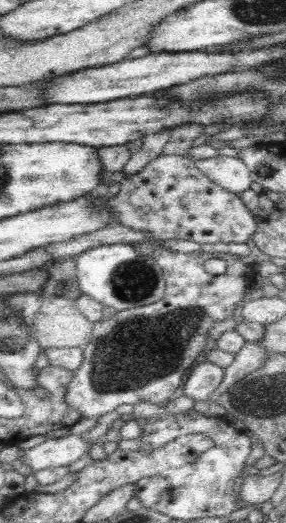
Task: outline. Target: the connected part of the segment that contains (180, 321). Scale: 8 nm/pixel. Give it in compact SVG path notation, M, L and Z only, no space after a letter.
M157 244L157 249L154 250L154 253L150 256L156 260L156 263L158 263L158 265L162 267L162 271L164 271L166 280L165 296L155 304L146 304L146 306L128 308L128 310L124 312L117 311L112 318L101 319L99 322L93 324L93 332L90 342L82 348L82 362L80 362L80 366L78 366L74 371L74 376L68 380L67 390L64 396L64 403L69 408L78 411L80 420L82 418L99 418L104 414L114 412L117 407L125 404L136 406L136 404L139 404L140 402L146 402L162 405L176 396L180 392L178 387L184 384L184 378L186 378L190 366L197 364L198 360L202 357L202 352L204 351L205 346L211 344L208 331L212 328L215 322L235 318L238 315L238 309L243 302L244 291L250 285L250 282L257 271L256 269L253 269L251 264L244 264L240 258L237 258L237 255L229 253L220 253L217 255L220 259L226 261L227 265L226 272L220 274L220 276L212 276L212 274L205 270L205 261L212 255L204 254L201 250L198 252L182 254L182 252L173 252L162 245Z

